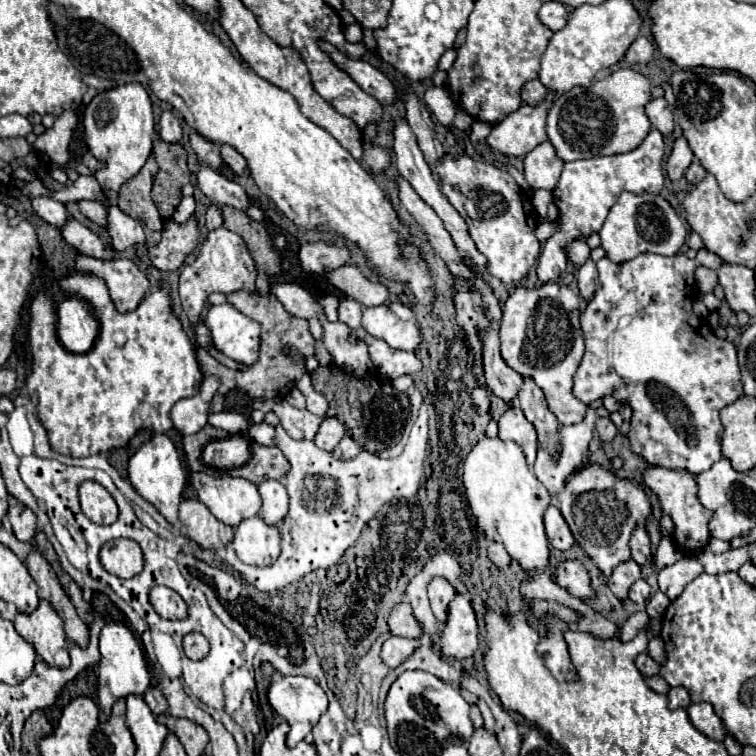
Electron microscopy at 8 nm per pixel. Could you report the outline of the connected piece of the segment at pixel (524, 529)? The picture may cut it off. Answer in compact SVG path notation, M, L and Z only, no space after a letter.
M483 438L465 458L463 486L471 512L493 542L503 542L509 556L519 562L523 572L545 570L549 564L549 542L543 528L543 512L551 502L545 486L529 470L517 444L499 438Z

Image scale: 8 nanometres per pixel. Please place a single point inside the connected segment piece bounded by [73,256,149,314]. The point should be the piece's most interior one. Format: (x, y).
(127, 285)

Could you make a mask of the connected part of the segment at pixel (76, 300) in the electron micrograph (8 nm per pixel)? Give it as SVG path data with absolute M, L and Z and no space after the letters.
M79 296L65 298L57 308L57 338L75 354L89 352L99 336L99 322L87 304Z

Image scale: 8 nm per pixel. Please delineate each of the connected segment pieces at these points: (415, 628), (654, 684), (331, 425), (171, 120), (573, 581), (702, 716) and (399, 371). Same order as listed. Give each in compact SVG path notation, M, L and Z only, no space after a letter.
M407 602L393 606L389 620L387 620L387 626L389 626L391 634L403 636L403 638L417 638L421 632L419 622L411 616L411 606Z
M653 676L653 678L645 678L645 682L647 682L647 686L651 688L651 690L655 690L657 694L667 694L669 692L669 684L661 678L661 676Z
M325 418L317 436L315 436L315 444L321 450L333 452L333 448L339 444L339 440L345 436L345 428L337 418Z
M165 110L161 114L161 120L159 120L159 136L167 144L175 144L175 142L181 140L181 126L179 126L177 116L171 110Z
M567 560L557 568L557 584L565 588L571 596L577 596L583 600L593 598L595 594L589 582L587 570L579 562L573 562L573 560Z
M691 704L691 708L687 708L687 714L693 726L699 732L703 732L707 738L723 742L723 738L727 736L727 730L723 728L723 722L719 720L719 716L715 716L711 704Z
M383 340L369 342L369 356L375 368L389 378L397 378L403 374L415 374L421 370L421 360L417 358L415 352L395 350L387 346Z

